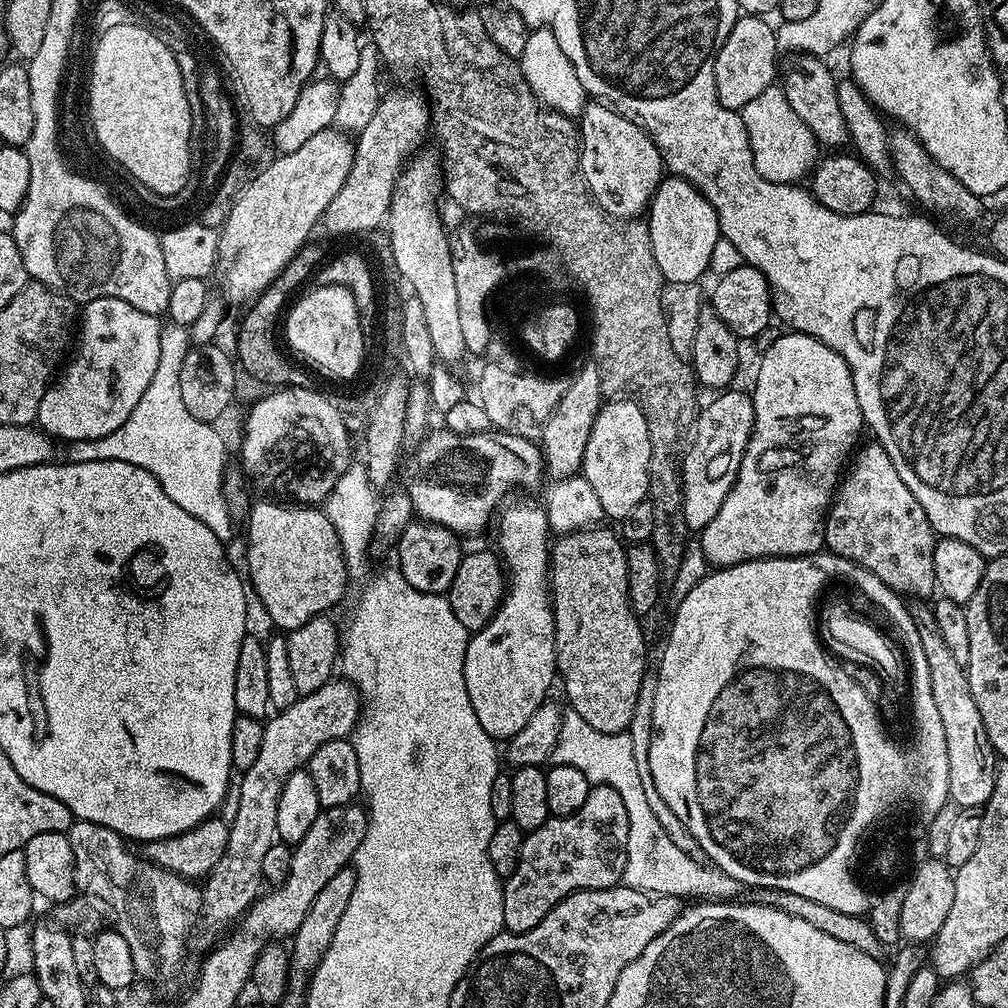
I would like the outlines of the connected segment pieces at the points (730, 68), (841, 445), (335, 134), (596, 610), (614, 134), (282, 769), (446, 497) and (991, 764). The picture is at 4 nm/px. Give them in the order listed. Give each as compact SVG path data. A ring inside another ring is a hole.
M741 15L734 22L730 34L726 34L726 42L722 42L722 46L716 55L714 86L718 94L718 102L722 102L722 106L726 106L735 112L739 112L741 108L744 108L746 102L758 98L758 94L762 94L762 90L771 88L777 83L776 56L778 57L778 49L776 47L776 28L773 25L768 25L766 21L767 19L764 16Z
M791 330L785 331L785 333L785 336L778 337L765 350L764 357L760 360L760 369L756 372L756 389L751 389L750 392L754 406L754 426L734 486L730 490L730 494L726 494L726 502L722 502L718 514L714 514L714 518L710 518L708 525L699 529L698 532L698 539L705 552L707 563L716 568L729 568L747 560L767 560L773 556L811 556L813 552L821 551L825 547L824 522L834 499L834 493L854 449L861 443L860 431L863 433L866 428L864 415L858 406L858 394L854 394L854 378L843 358L834 350L830 350L830 346L826 346L814 338Z
M329 127L307 139L293 153L277 155L250 186L242 190L241 196L234 202L223 228L219 229L220 259L219 275L224 275L224 292L232 300L251 302L264 292L274 278L288 263L299 248L309 243L311 234L324 219L324 212L334 202L334 194L342 190L346 182L346 174L350 174L350 166L356 153L353 141L343 131Z
M605 526L557 535L550 548L550 599L556 623L556 670L564 683L571 711L582 714L594 730L627 732L638 699L644 665L644 632L628 605L628 554L626 544Z
M603 102L585 104L578 117L578 127L581 143L580 174L584 177L584 187L591 192L596 205L613 218L643 217L666 172L658 146L633 120L627 120L623 112L617 112L615 108Z
M333 678L326 682L326 686L322 686L322 690L301 696L294 706L276 712L264 724L258 759L254 761L254 766L250 766L250 770L239 777L240 793L236 796L236 813L230 816L226 854L222 854L218 866L214 866L202 884L198 916L202 924L204 920L206 927L227 929L233 922L239 921L261 895L266 884L266 850L270 850L278 840L278 798L286 778L301 771L318 746L326 746L326 742L331 740L351 737L356 730L356 723L360 721L361 711L359 690L346 679Z
M447 430L436 431L429 431L415 445L412 477L408 480L406 491L413 513L421 521L435 524L438 528L457 534L480 532L487 526L492 511L494 516L501 507L500 499L511 488L532 488L539 482L540 476L545 475L540 445L527 436L488 432L459 436Z
M923 599L911 601L907 615L918 630L922 642L922 651L926 654L926 666L930 666L930 690L934 702L938 705L938 715L942 718L942 727L946 734L946 755L950 761L950 790L948 798L960 810L980 810L994 794L994 778L998 757L992 748L990 738L986 738L986 726L982 726L982 714L970 694L970 682L965 665L959 664L946 647L942 633L938 631L938 622L934 622L931 607Z

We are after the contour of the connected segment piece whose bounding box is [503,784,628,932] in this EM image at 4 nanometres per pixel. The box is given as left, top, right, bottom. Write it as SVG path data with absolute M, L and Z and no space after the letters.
M605 784L595 785L592 793L582 802L582 810L569 816L552 816L538 830L527 833L522 842L518 866L503 881L504 885L504 927L509 932L525 932L552 907L562 902L571 892L585 892L587 888L614 888L623 881L626 866L626 846L628 845L628 815L622 794Z

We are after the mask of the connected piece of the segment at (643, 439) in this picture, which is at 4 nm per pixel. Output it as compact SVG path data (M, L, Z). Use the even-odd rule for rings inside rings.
M612 398L601 407L586 442L582 475L602 502L605 517L620 521L638 502L648 499L650 434L644 412L631 398Z

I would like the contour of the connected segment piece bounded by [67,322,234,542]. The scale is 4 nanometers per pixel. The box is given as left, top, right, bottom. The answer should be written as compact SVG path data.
M165 323L158 338L158 367L154 369L154 378L150 378L150 386L146 386L142 398L138 398L138 406L130 410L130 418L126 418L114 434L106 434L106 438L71 441L67 445L67 459L73 464L95 460L130 462L142 466L142 470L150 470L177 506L198 518L221 542L228 542L234 517L224 497L224 440L216 426L194 418L194 414L186 410L186 401L178 386L178 374L182 374L182 362L186 362L189 347L189 329Z

